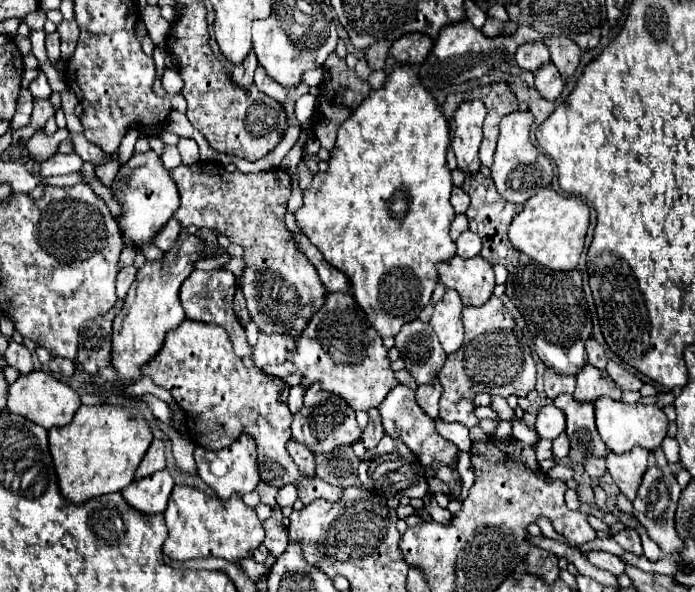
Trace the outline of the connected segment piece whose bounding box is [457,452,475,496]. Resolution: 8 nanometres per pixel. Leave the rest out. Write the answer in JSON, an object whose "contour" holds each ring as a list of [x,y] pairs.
{"contour":[[[459,452],[459,460],[457,460],[457,472],[459,472],[459,476],[461,476],[461,480],[463,480],[463,496],[467,494],[467,490],[469,490],[469,486],[473,484],[473,480],[475,480],[475,474],[473,474],[473,468],[471,468],[471,460],[469,460],[469,454],[467,452]]]}

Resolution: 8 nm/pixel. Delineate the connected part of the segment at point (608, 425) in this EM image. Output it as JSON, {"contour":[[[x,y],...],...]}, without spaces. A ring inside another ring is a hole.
{"contour":[[[601,396],[595,400],[595,422],[597,422],[597,432],[601,440],[607,444],[607,448],[615,454],[623,454],[631,450],[633,446],[643,446],[647,450],[655,450],[661,446],[665,434],[667,434],[667,416],[665,412],[655,406],[655,404],[625,404],[621,400],[611,400],[607,396]]]}

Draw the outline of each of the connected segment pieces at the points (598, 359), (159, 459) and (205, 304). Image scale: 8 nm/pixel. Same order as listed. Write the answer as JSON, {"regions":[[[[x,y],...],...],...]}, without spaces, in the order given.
{"regions":[[[[593,336],[587,340],[585,350],[587,350],[587,356],[589,356],[589,364],[593,364],[593,366],[599,368],[599,370],[605,370],[605,366],[607,366],[605,350],[603,350],[603,346],[601,346]]],[[[155,438],[151,442],[151,448],[147,450],[147,456],[143,458],[143,464],[139,464],[139,472],[135,472],[135,478],[145,478],[155,474],[157,470],[163,470],[167,466],[165,460],[165,444],[161,438]]],[[[195,270],[195,274],[191,274],[185,282],[183,282],[183,288],[181,288],[181,304],[185,308],[185,316],[189,320],[197,320],[197,322],[209,322],[209,324],[221,324],[225,326],[231,342],[233,342],[233,348],[235,348],[235,354],[239,358],[245,358],[245,356],[251,356],[251,346],[247,342],[247,336],[245,336],[245,328],[241,326],[235,310],[233,310],[233,296],[235,296],[235,276],[233,272],[229,270],[219,270],[219,272],[205,272],[205,270]]]]}

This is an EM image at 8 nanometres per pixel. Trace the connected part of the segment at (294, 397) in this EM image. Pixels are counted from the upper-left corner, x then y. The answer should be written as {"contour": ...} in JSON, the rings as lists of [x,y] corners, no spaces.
{"contour":[[[301,384],[291,388],[291,392],[289,392],[289,410],[291,410],[291,414],[295,414],[295,412],[301,410],[301,406],[303,406],[303,394],[305,394],[305,388]]]}

